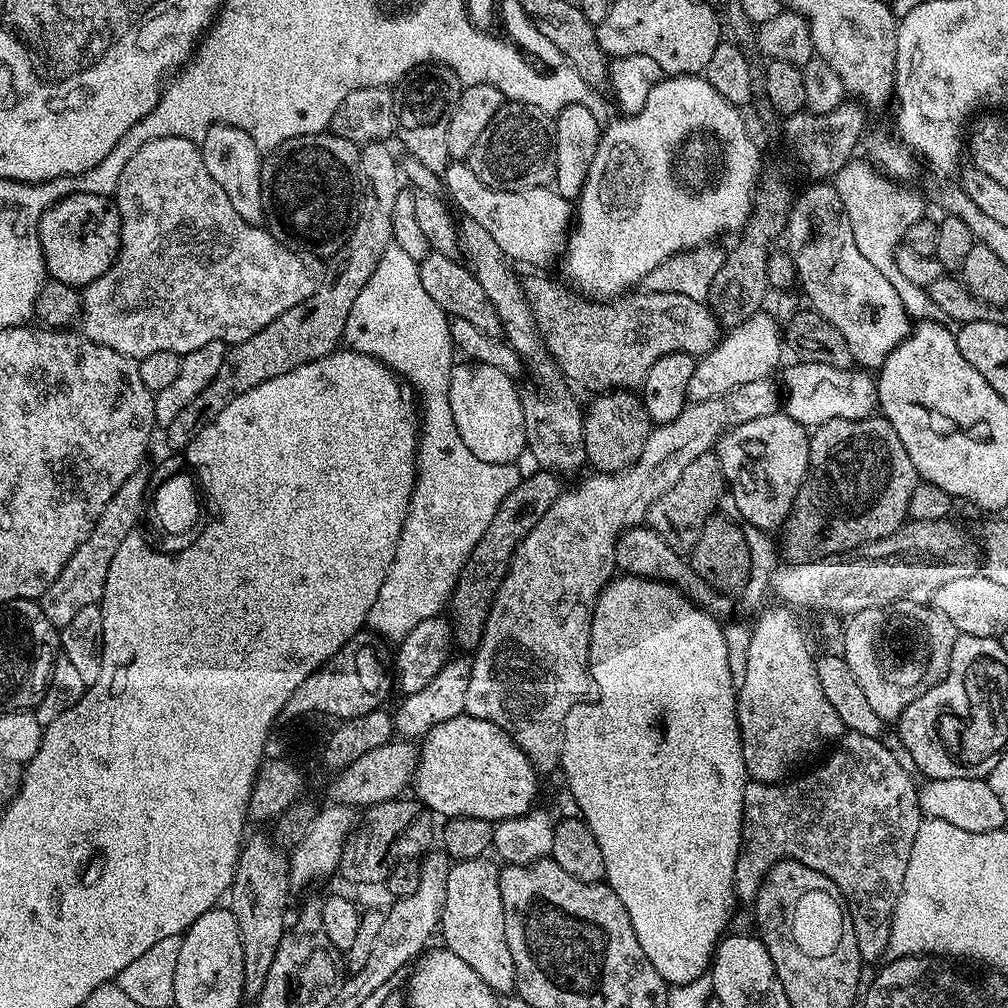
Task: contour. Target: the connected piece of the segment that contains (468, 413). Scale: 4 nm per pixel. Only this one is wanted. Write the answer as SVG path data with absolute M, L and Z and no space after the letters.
M453 363L450 374L450 410L454 413L454 426L458 426L458 434L474 458L482 458L482 462L511 464L520 448L522 452L525 447L521 389L516 389L517 381L513 377L496 366L463 363Z

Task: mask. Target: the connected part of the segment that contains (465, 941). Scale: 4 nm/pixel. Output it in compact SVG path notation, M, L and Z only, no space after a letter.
M479 856L473 860L455 861L448 869L446 878L446 898L440 915L438 936L443 947L449 948L482 982L499 986L499 984L515 985L516 971L514 958L510 958L510 946L506 946L506 918L502 910L502 890L500 889L500 868L491 864L491 859Z

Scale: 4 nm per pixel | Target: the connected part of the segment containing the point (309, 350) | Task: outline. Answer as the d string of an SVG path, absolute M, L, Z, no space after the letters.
M384 142L365 144L360 148L360 157L356 163L355 177L358 181L358 199L354 204L354 223L351 225L348 239L336 251L336 265L325 271L320 285L298 306L290 306L274 322L270 322L258 334L246 338L241 344L229 347L224 353L222 370L214 374L214 382L194 398L174 418L174 422L166 425L169 449L184 450L188 443L200 433L234 398L246 394L254 386L266 382L270 378L278 378L278 374L286 374L298 366L311 360L337 351L344 338L346 318L358 298L358 294L370 282L378 262L382 262L382 254L393 247L392 223L394 222L394 198L402 190L402 168L398 156L388 149Z

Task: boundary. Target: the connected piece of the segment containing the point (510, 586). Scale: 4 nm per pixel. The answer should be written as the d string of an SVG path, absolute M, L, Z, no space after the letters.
M768 378L755 380L754 382L742 382L742 386L734 386L734 390L730 390L726 394L718 394L718 398L706 398L705 400L689 403L682 410L682 414L678 414L678 418L653 427L651 434L646 438L646 446L642 446L642 454L638 454L638 458L625 472L596 472L592 474L589 480L582 481L577 488L572 488L569 492L568 489L561 491L560 496L550 506L550 510L546 510L546 514L542 514L538 526L534 526L534 530L530 530L522 538L512 556L512 563L508 568L508 573L505 575L492 600L492 604L488 608L484 633L481 636L480 644L477 645L474 655L471 657L470 686L466 686L466 706L464 711L467 715L489 720L497 724L498 727L506 729L508 735L512 737L512 741L524 751L526 758L530 758L530 762L536 767L537 773L544 774L544 772L552 771L555 773L559 769L560 759L562 758L562 738L564 737L566 714L570 714L572 707L581 703L587 697L584 695L587 694L588 688L590 689L588 647L590 646L590 630L592 629L592 611L602 594L602 590L610 583L614 573L617 571L616 537L626 531L627 528L643 525L650 506L654 502L658 502L658 498L662 498L662 494L666 494L666 490L670 490L670 486L674 486L674 482L678 482L678 478L682 475L682 470L686 470L686 466L690 466L690 462L694 462L694 458L702 458L702 454L713 451L717 441L720 440L724 433L729 432L734 426L740 426L742 422L754 422L754 418L773 415L778 408L778 388L777 385L775 388L771 384L772 382Z

